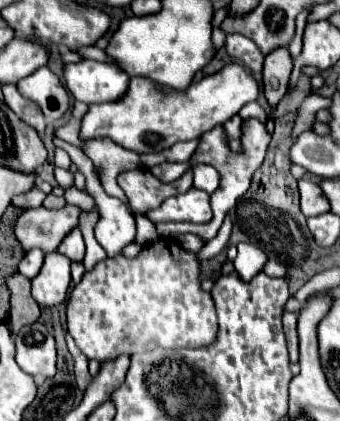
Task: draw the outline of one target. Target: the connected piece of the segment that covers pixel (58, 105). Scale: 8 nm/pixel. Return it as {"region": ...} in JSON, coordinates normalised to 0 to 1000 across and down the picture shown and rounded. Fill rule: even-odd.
{"region":[[[115,159],[103,173],[62,188],[50,211],[74,235],[109,245],[138,283],[174,283],[203,259],[197,211],[138,159]]]}

